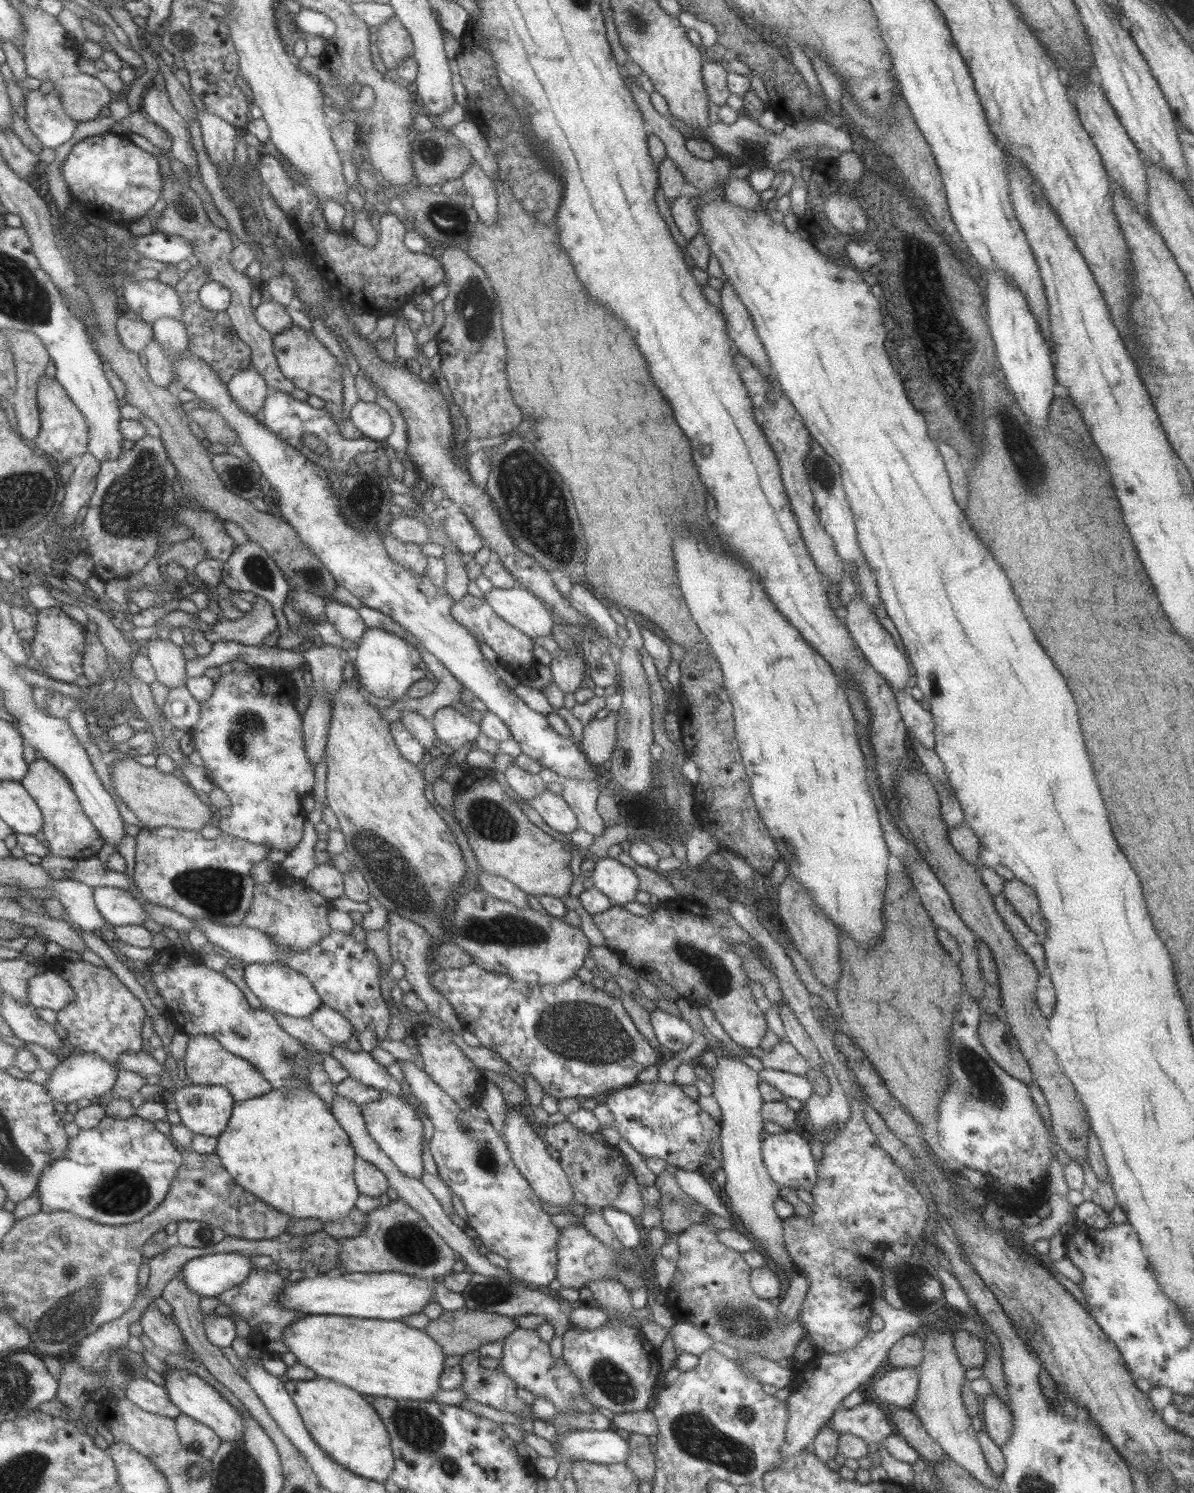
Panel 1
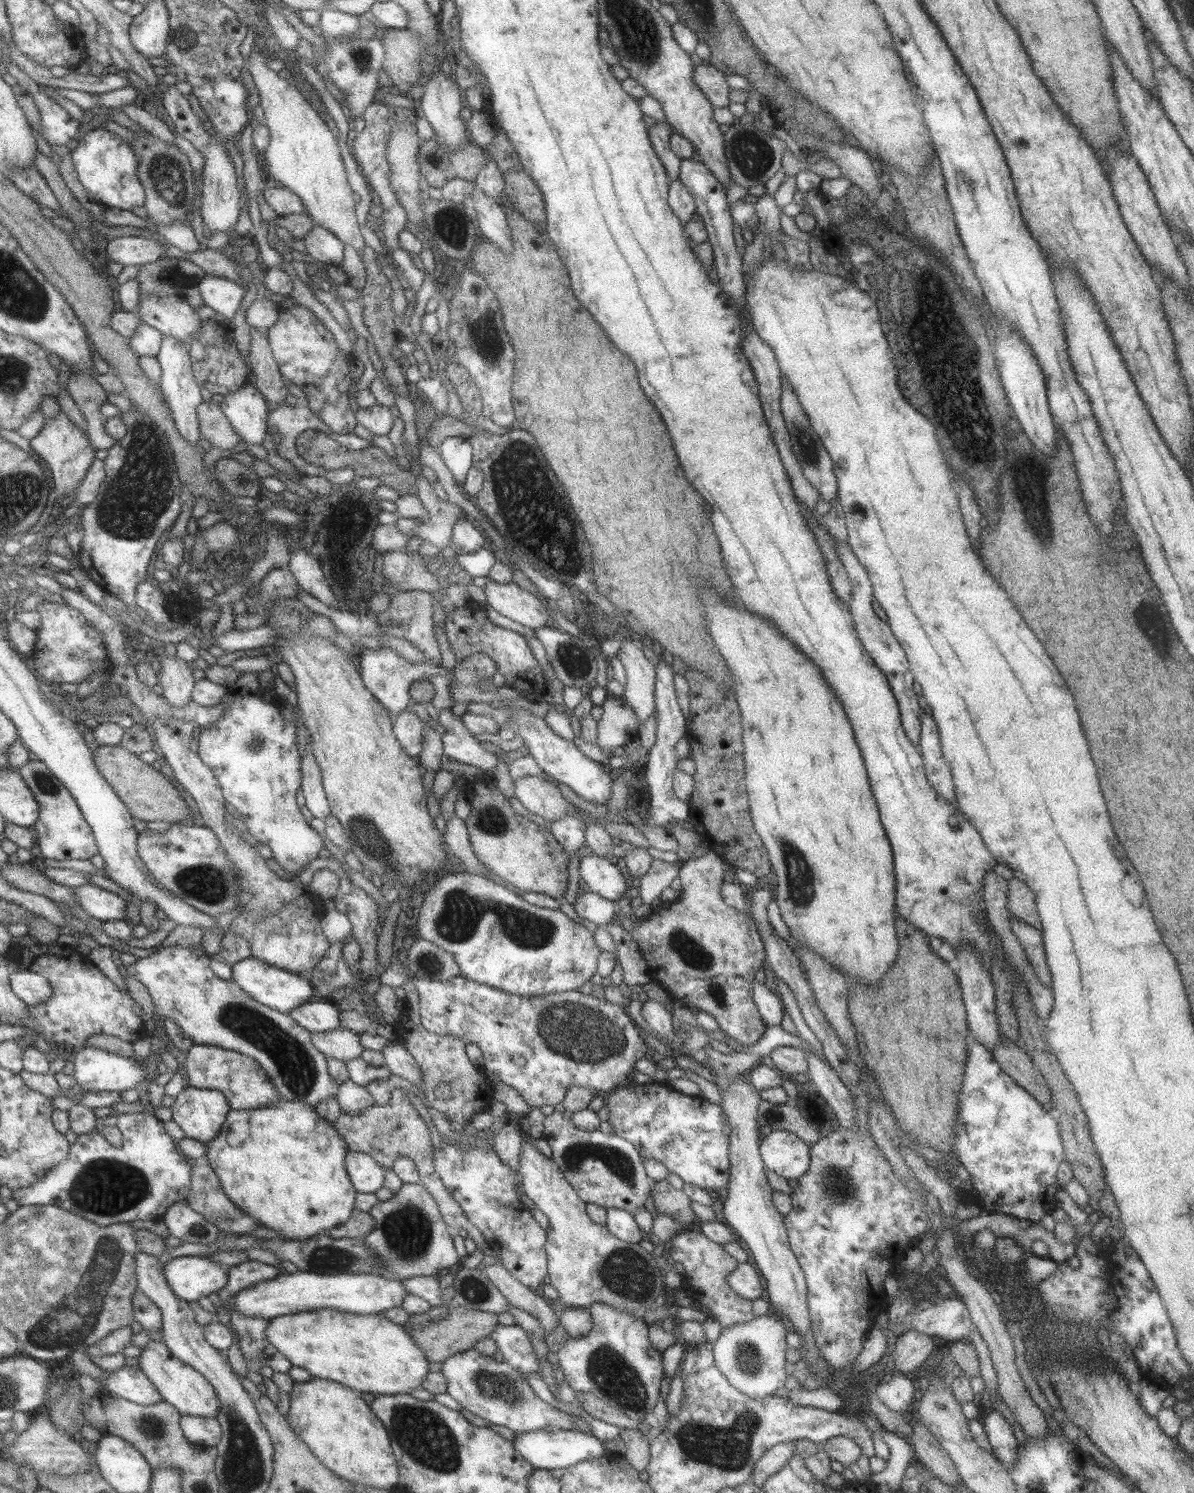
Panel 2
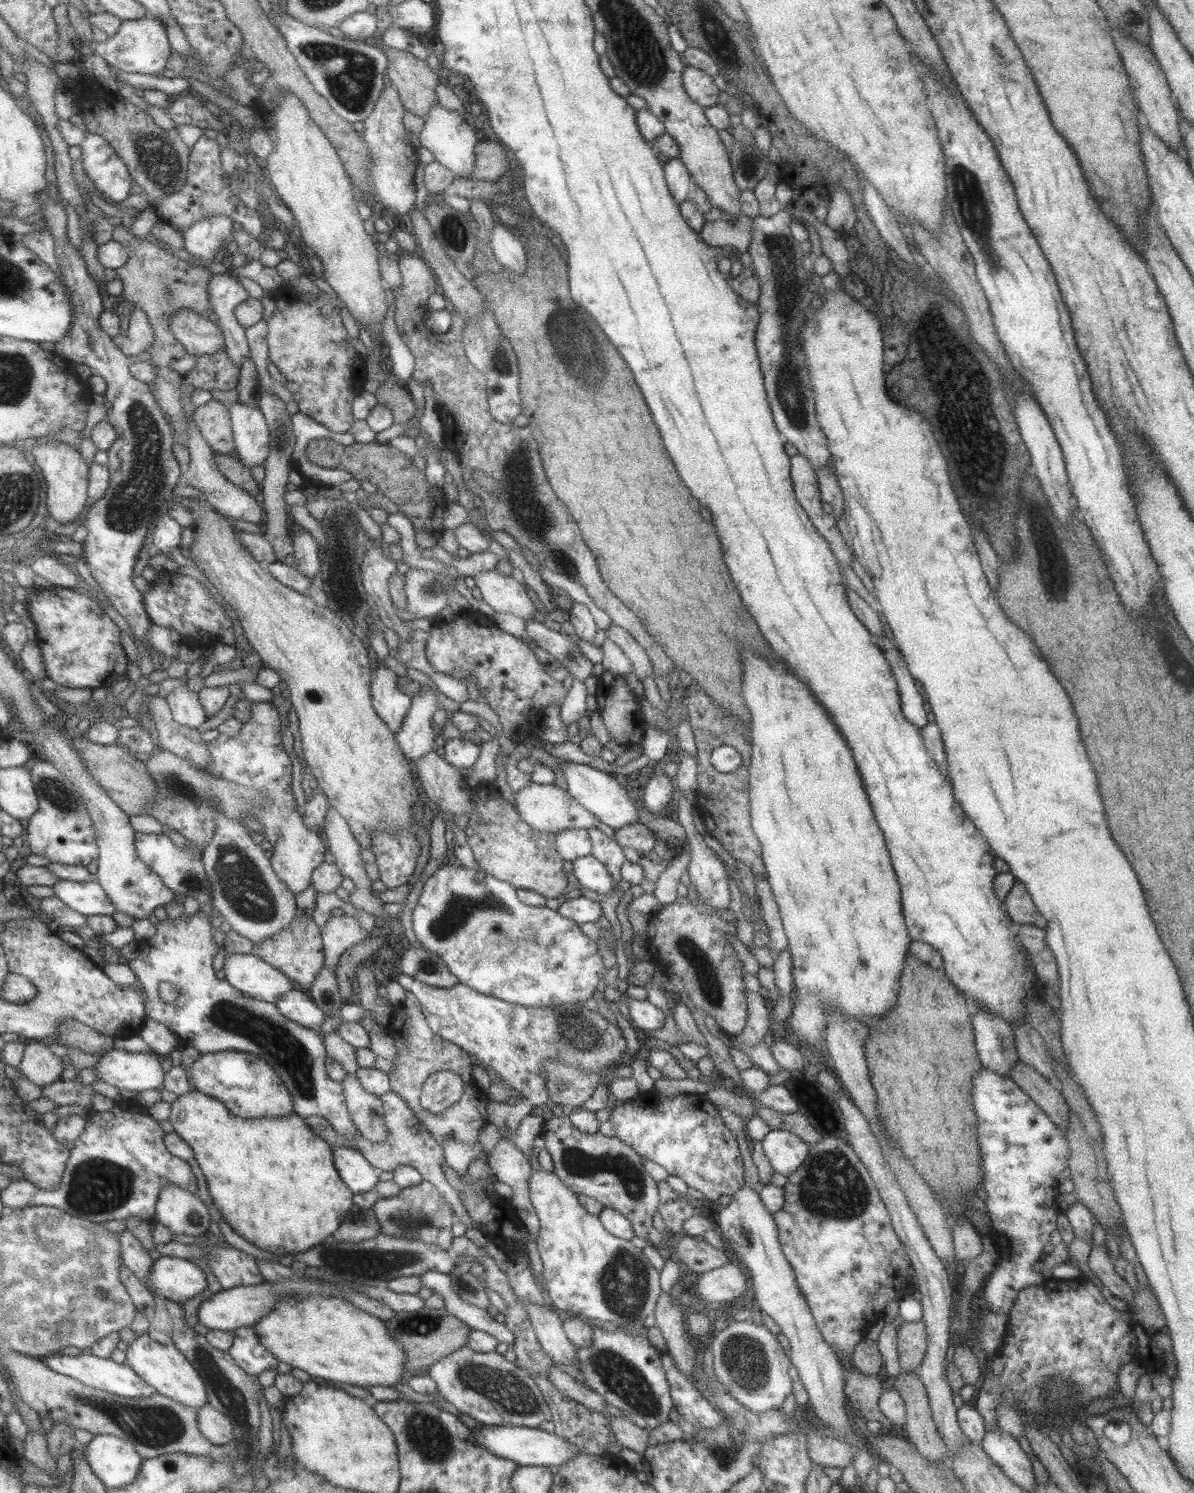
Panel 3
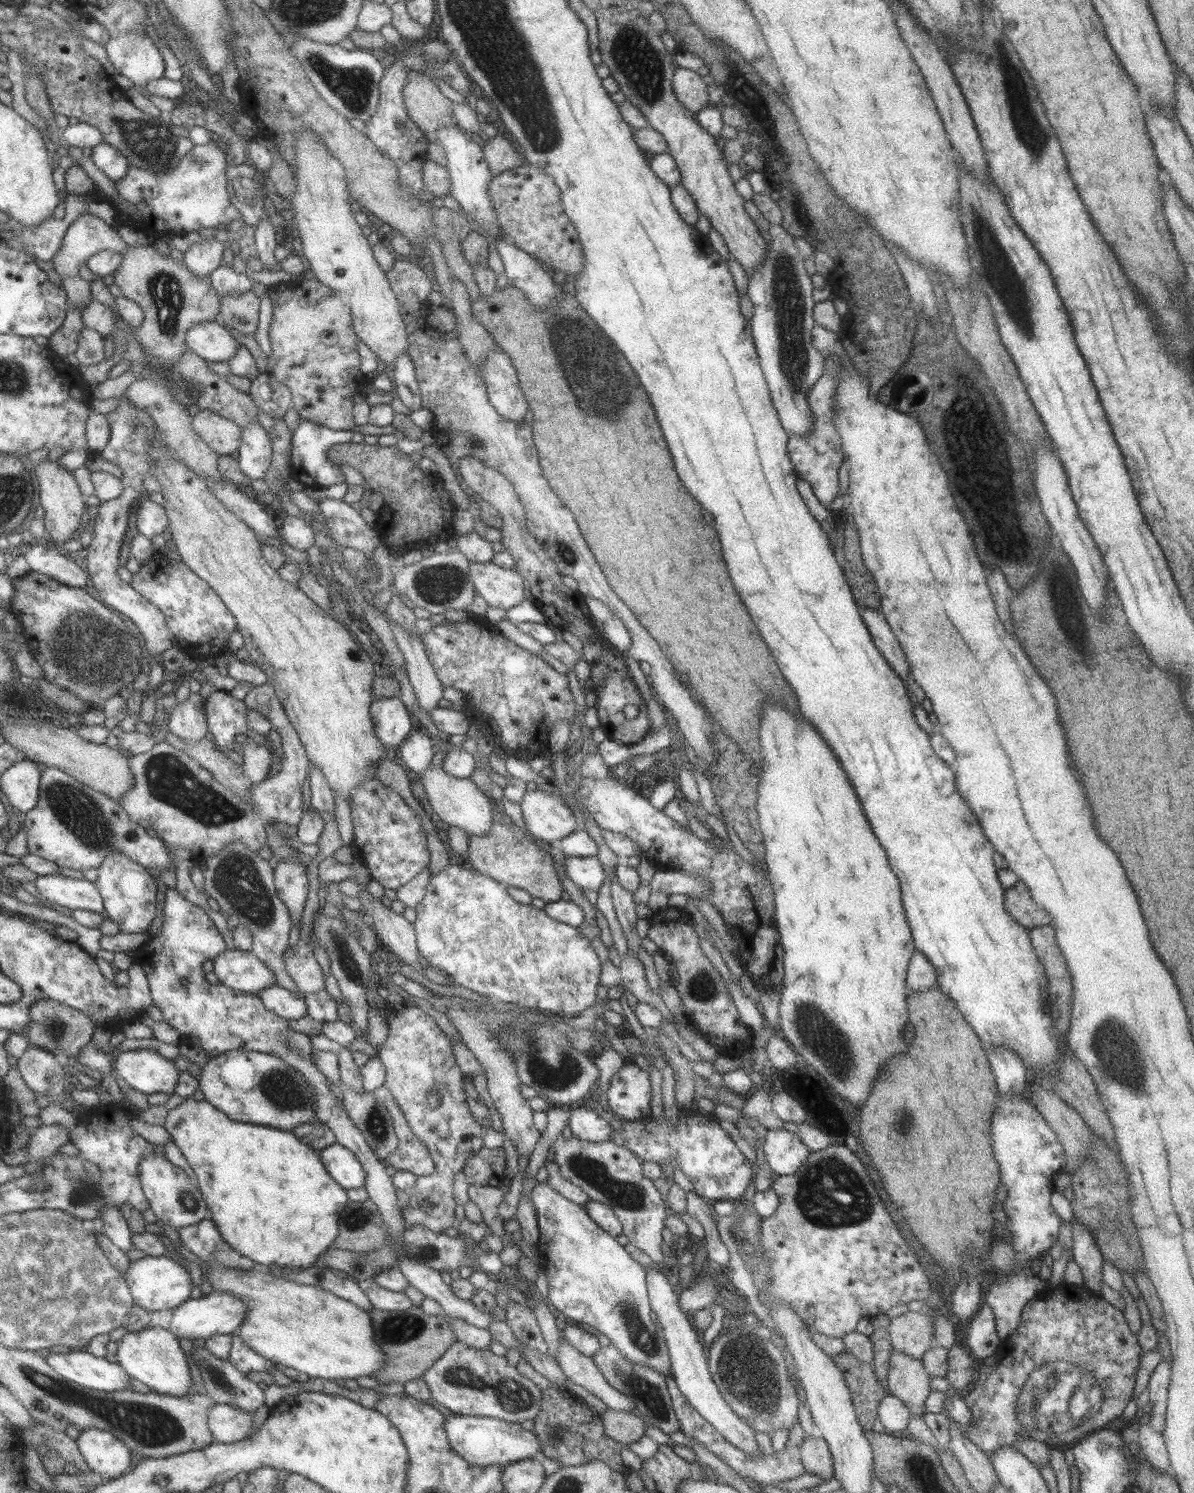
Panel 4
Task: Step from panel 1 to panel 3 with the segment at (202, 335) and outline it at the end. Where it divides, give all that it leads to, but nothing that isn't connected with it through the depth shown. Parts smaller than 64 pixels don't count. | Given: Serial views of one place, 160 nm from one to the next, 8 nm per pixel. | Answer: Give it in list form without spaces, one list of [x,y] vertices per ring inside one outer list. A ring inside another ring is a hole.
[[[224,349],[213,355],[194,358],[195,366],[187,371],[183,380],[190,388],[221,392],[232,390],[238,382],[238,370],[229,359]]]

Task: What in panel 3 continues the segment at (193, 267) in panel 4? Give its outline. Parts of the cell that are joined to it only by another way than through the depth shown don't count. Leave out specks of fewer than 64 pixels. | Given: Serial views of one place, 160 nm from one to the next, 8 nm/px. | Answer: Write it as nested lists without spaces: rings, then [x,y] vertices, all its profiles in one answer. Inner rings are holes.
[[[223,215],[203,217],[193,222],[187,230],[181,232],[184,250],[203,265],[214,261],[214,256],[221,246],[226,244],[227,236],[235,228],[233,220]]]

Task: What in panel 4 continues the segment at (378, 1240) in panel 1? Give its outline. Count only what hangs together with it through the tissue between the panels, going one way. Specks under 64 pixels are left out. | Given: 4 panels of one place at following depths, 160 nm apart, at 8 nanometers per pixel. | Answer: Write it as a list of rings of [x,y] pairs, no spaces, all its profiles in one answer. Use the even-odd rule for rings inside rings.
[[[406,1003],[402,1010],[384,1010],[388,1026],[387,1038],[376,1050],[376,1056],[384,1064],[384,1085],[393,1100],[404,1114],[412,1134],[427,1149],[427,1155],[433,1161],[433,1174],[419,1176],[409,1190],[407,1206],[400,1206],[403,1228],[421,1226],[425,1230],[443,1234],[458,1221],[459,1209],[453,1200],[453,1177],[465,1166],[465,1160],[473,1156],[483,1143],[481,1127],[469,1113],[464,1100],[462,1074],[451,1053],[449,1037],[427,1015],[412,1003]],[[436,1090],[438,1103],[431,1108],[428,1094]]]

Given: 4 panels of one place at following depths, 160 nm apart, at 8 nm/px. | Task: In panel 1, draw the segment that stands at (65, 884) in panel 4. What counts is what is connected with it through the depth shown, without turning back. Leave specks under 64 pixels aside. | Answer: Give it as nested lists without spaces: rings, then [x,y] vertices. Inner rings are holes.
[[[110,886],[95,887],[92,895],[99,914],[106,924],[113,927],[124,924],[141,925],[143,920],[149,919],[142,904],[125,889]]]

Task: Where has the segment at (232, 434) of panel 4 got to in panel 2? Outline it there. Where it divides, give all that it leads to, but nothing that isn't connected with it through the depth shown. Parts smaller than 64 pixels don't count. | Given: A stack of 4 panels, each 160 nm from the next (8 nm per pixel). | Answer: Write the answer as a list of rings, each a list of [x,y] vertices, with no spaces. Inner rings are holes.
[[[201,401],[196,408],[196,417],[201,438],[215,448],[230,450],[239,442],[240,436],[233,432],[217,403]]]

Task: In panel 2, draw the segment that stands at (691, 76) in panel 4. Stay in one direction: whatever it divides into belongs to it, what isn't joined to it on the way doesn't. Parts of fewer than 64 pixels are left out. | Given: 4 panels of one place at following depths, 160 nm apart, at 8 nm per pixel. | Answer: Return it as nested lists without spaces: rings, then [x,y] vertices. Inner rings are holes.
[[[695,62],[692,72],[693,82],[700,88],[705,98],[713,108],[727,107],[729,104],[726,75],[710,64],[703,65]]]

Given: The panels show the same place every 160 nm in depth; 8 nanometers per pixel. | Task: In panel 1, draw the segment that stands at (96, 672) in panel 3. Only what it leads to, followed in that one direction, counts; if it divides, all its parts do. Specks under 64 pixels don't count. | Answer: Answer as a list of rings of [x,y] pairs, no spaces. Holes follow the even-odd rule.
[[[61,607],[42,609],[37,613],[36,635],[27,645],[31,661],[47,676],[63,682],[76,683],[83,676],[88,631],[79,620],[73,620]]]

